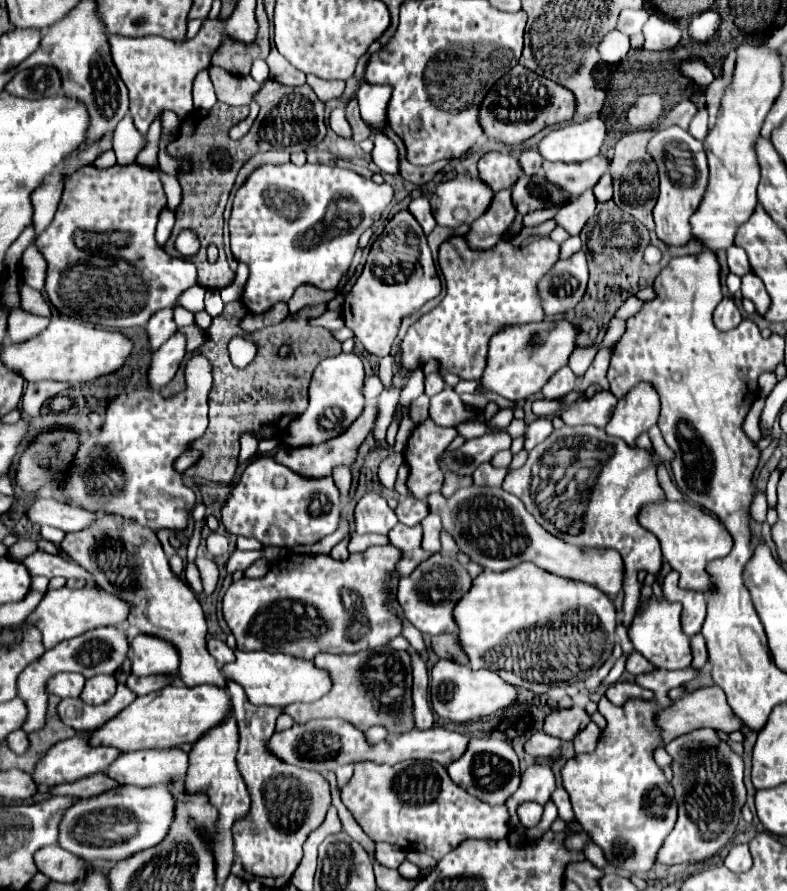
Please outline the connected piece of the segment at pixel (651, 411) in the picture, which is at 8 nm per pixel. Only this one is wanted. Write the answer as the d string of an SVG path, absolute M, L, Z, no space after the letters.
M642 382L618 400L618 406L604 432L622 438L628 446L636 446L636 438L658 422L658 414L658 394L650 384Z

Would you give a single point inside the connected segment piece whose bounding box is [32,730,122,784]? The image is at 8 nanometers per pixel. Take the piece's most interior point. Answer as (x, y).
(72, 759)

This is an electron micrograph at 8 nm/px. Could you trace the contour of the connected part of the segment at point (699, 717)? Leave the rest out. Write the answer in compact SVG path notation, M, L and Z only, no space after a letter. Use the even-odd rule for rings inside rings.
M720 686L700 688L696 692L684 694L670 708L660 710L656 722L664 730L664 742L670 742L672 738L682 736L686 732L692 732L696 728L714 728L714 730L724 730L724 732L734 732L734 730L744 728L744 722L736 720L736 714L730 710L724 690Z

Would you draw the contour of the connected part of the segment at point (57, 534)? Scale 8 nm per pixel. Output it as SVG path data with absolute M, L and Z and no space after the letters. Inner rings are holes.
M42 526L42 528L40 528L40 534L42 534L44 540L50 540L50 542L54 542L54 544L60 544L62 538L64 538L64 532L58 530L58 528L52 528L52 526Z

